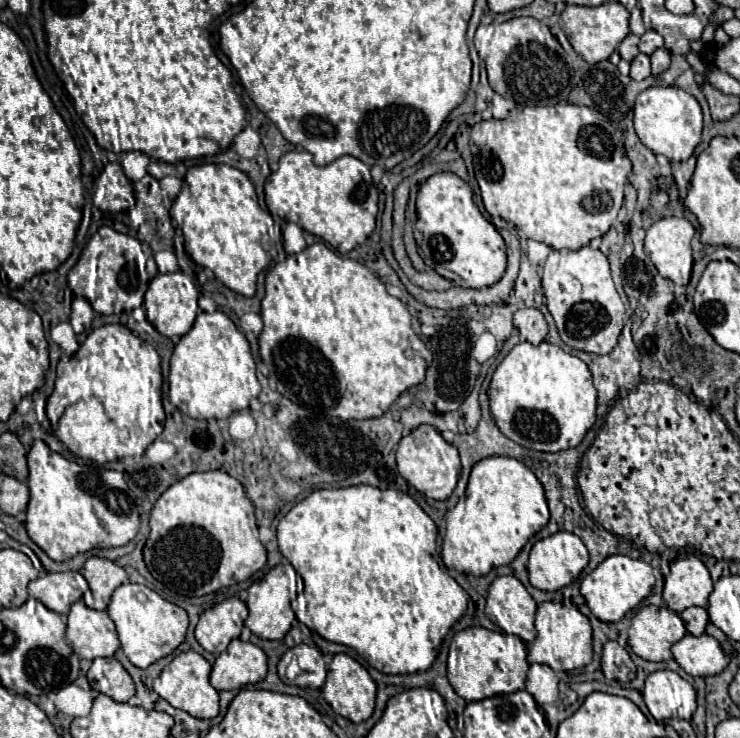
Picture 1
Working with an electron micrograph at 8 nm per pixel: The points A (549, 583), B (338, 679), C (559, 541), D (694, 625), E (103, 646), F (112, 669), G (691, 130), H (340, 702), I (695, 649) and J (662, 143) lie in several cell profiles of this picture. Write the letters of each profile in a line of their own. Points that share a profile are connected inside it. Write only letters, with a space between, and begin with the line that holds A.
A C
B H
D
E
F
G J
I

